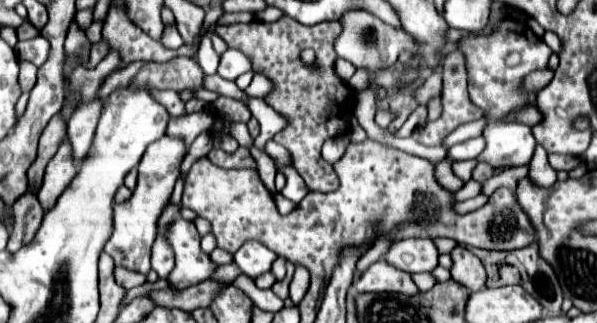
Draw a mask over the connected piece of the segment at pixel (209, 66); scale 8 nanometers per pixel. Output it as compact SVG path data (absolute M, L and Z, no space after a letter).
M212 26L203 37L199 47L199 67L203 69L205 75L215 75L219 65L219 55L213 51L211 35L214 32L214 26Z

